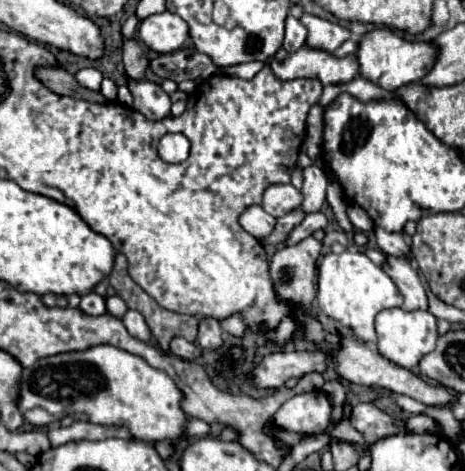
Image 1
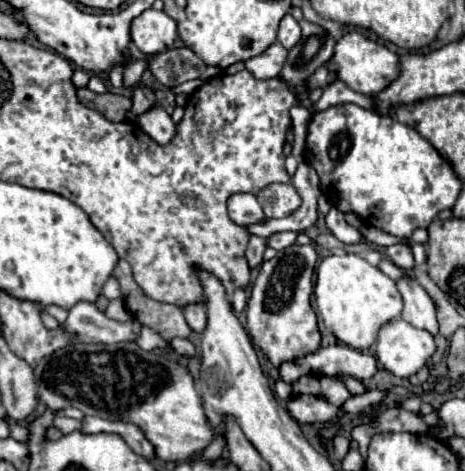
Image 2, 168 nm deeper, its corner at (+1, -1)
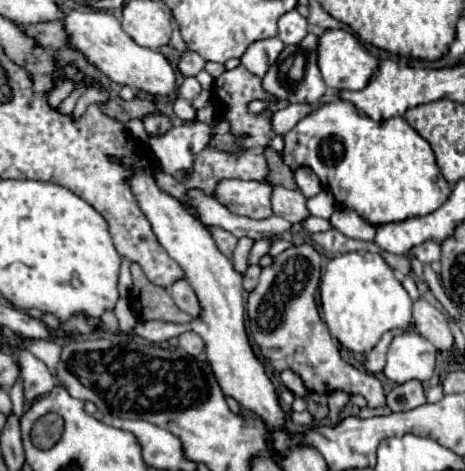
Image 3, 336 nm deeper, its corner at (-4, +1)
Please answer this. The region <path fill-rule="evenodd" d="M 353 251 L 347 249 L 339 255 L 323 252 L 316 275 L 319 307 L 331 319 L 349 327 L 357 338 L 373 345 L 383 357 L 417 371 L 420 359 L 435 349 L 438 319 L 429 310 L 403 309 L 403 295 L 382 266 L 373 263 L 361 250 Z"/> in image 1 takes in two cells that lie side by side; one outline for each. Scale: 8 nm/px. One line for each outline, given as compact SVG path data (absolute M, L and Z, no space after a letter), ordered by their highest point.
M347 249L339 255L328 250L323 252L317 263L317 303L331 319L343 323L357 338L374 346L378 342L374 325L376 315L383 309L402 308L404 299L382 266L373 263L361 250L353 251Z
M395 307L383 309L376 315L374 322L378 342L374 345L383 357L400 367L417 371L418 363L427 353L435 349L438 338L438 319L429 310L413 310Z

